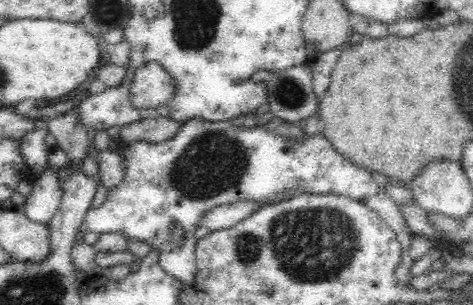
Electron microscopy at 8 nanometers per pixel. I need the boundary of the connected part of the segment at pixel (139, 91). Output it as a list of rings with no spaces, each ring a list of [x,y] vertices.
[[[150,61],[135,71],[128,98],[135,109],[157,109],[169,105],[176,94],[178,85],[172,75],[159,62]]]

